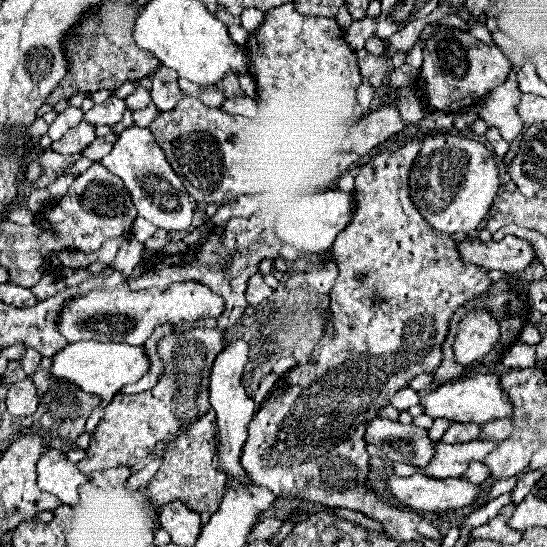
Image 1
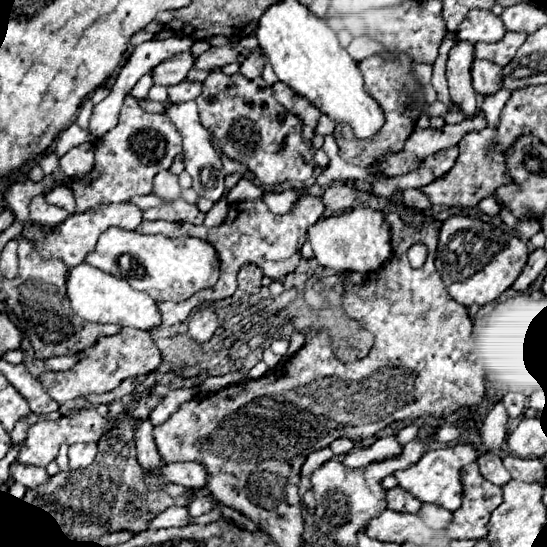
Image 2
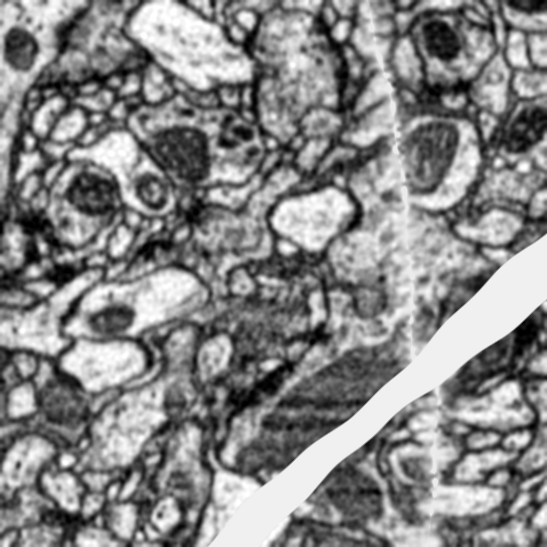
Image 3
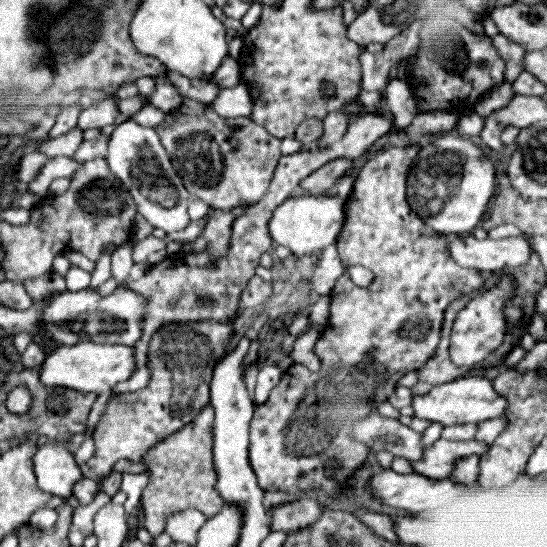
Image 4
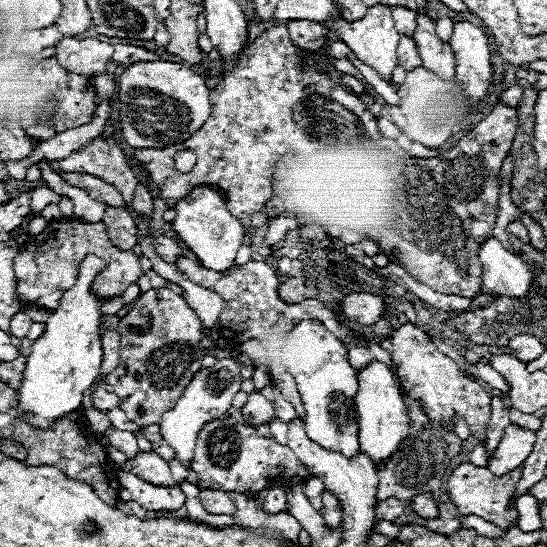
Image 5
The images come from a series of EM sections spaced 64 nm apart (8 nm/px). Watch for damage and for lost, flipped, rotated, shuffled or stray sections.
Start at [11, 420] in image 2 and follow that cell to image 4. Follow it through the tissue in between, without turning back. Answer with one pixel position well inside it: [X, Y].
[55, 468]

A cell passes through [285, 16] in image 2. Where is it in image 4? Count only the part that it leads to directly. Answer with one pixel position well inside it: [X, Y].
[176, 27]

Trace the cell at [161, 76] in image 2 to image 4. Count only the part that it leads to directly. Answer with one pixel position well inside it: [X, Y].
[66, 146]

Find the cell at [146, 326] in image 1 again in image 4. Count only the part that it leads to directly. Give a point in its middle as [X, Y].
[72, 317]

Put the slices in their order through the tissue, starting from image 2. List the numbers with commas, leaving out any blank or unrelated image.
2, 5, 3, 1, 4

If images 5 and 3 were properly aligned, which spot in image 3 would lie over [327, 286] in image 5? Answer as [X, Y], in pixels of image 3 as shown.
[241, 318]

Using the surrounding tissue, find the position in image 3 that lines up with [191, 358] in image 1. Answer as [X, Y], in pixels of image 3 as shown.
[176, 350]

